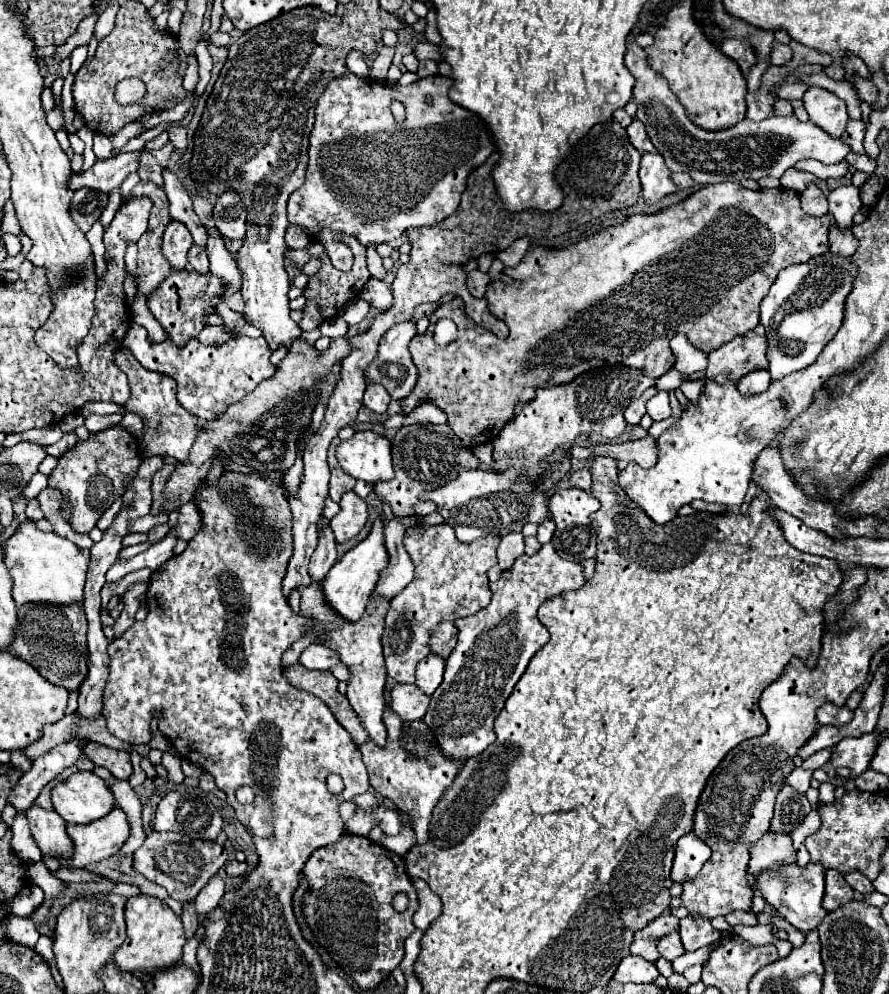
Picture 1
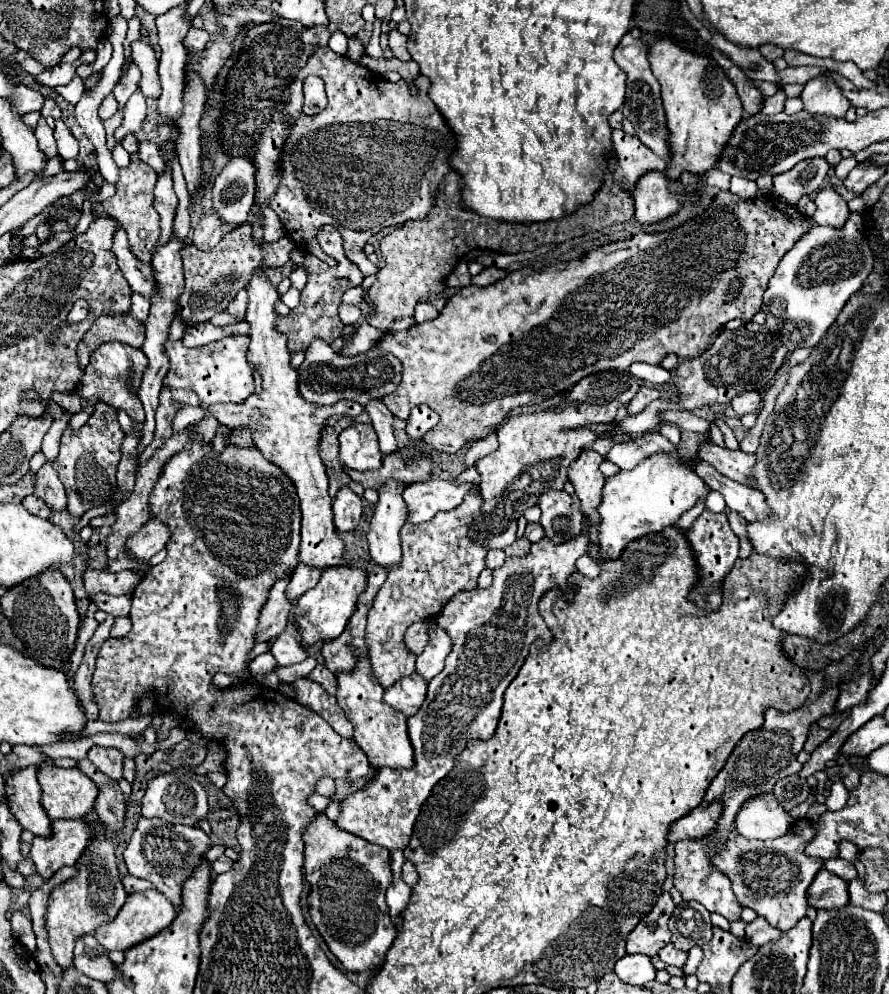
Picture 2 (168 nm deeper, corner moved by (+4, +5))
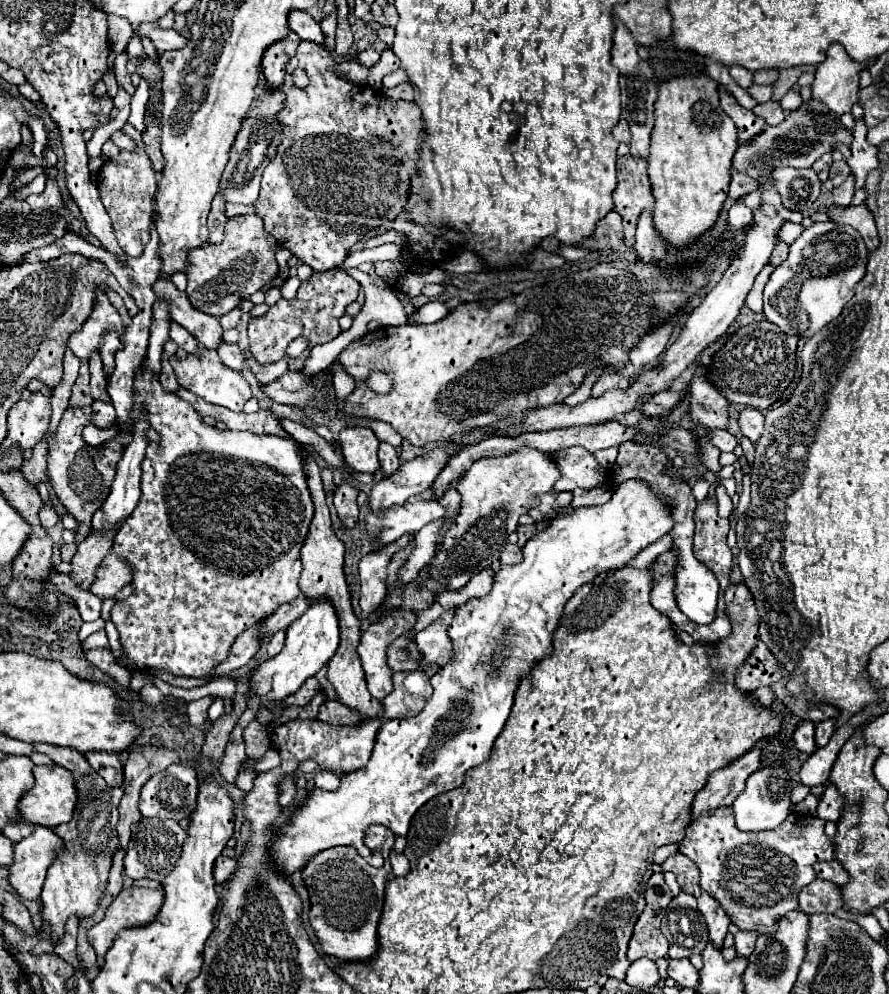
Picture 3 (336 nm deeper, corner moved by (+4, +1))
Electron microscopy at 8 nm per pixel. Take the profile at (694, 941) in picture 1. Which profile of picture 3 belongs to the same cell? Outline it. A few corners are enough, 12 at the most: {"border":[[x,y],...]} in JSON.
{"border":[[671,900],[661,932],[669,958],[701,954],[709,942],[697,900]]}

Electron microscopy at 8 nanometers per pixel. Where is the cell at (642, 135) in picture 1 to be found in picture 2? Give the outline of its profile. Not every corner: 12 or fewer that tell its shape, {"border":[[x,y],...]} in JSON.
{"border":[[613,130],[615,182],[633,194],[647,172],[667,162],[637,136]]}

